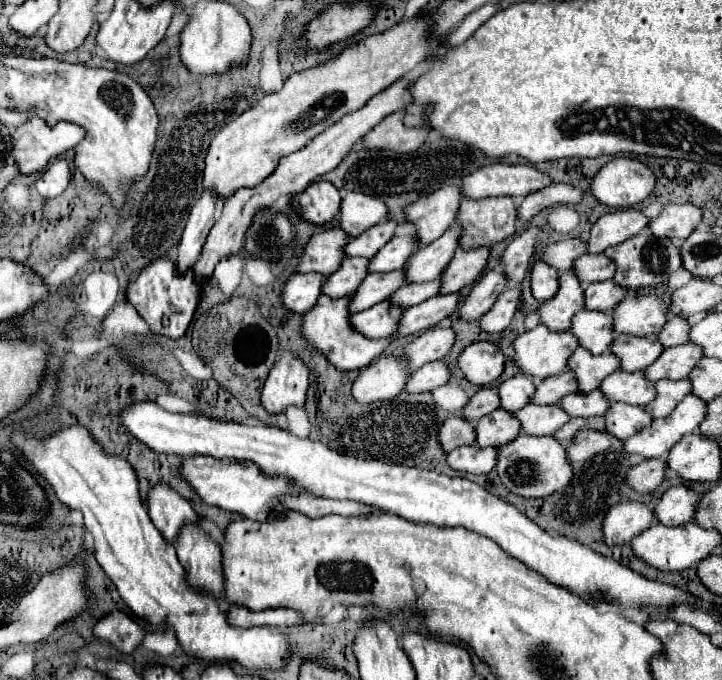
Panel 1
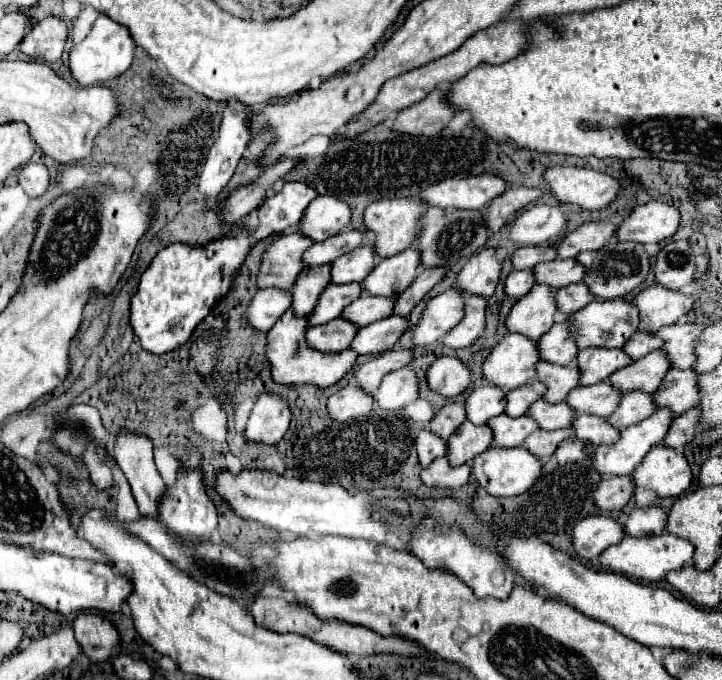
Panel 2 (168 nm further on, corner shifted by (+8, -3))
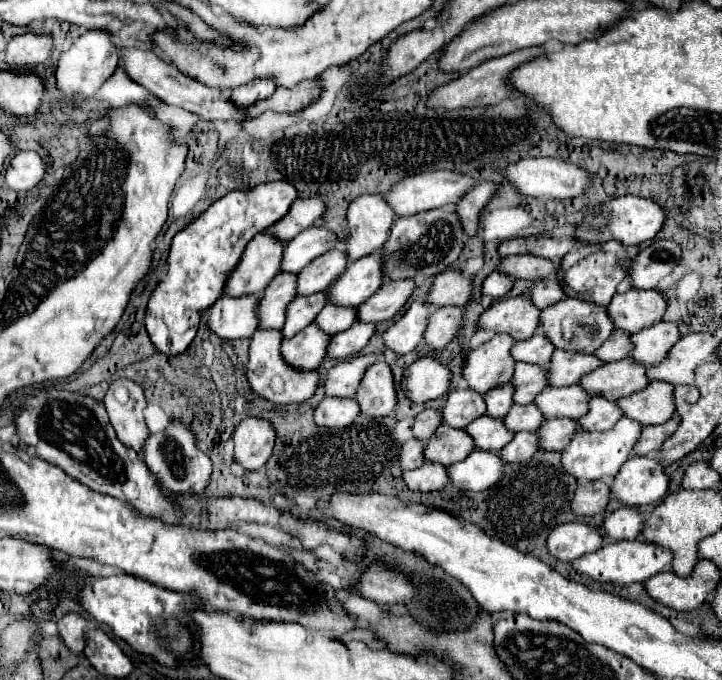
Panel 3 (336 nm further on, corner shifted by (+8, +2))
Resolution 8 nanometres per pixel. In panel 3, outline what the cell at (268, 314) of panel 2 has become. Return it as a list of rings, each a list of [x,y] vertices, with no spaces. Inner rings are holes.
[[[220,297],[202,311],[206,327],[220,339],[252,337],[258,327],[258,297]]]

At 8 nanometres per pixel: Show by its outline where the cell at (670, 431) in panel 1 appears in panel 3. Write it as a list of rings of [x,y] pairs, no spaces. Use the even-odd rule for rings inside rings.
[[[622,417],[612,429],[602,433],[590,433],[590,431],[576,431],[568,447],[562,451],[562,467],[568,475],[576,477],[576,481],[610,481],[618,469],[624,465],[624,461],[630,457],[632,445],[638,441],[642,433],[642,427],[638,421],[632,421],[628,417]]]

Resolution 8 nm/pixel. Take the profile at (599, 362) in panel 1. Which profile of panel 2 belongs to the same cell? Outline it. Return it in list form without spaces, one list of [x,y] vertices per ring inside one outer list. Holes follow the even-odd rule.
[[[540,360],[536,364],[538,380],[548,386],[544,400],[548,402],[564,402],[564,398],[580,386],[580,370],[576,366],[552,366],[552,362]]]

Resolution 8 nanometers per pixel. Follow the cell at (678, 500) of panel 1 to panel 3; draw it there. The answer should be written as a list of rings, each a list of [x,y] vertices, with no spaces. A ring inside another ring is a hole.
[[[622,507],[614,513],[610,513],[608,517],[604,517],[600,533],[606,539],[612,541],[624,541],[624,539],[638,539],[638,533],[642,531],[642,517],[636,509],[632,507]]]

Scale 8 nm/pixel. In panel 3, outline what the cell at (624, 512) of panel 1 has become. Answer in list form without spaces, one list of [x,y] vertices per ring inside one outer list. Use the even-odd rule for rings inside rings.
[[[564,523],[552,529],[546,547],[558,561],[574,561],[586,553],[600,549],[604,537],[598,529],[590,529],[584,523]]]

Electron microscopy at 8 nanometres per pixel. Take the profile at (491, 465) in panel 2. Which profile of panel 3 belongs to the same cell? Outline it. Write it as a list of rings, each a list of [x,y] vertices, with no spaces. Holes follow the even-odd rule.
[[[474,449],[464,461],[448,467],[448,477],[460,491],[484,491],[500,481],[502,467],[498,455]]]

